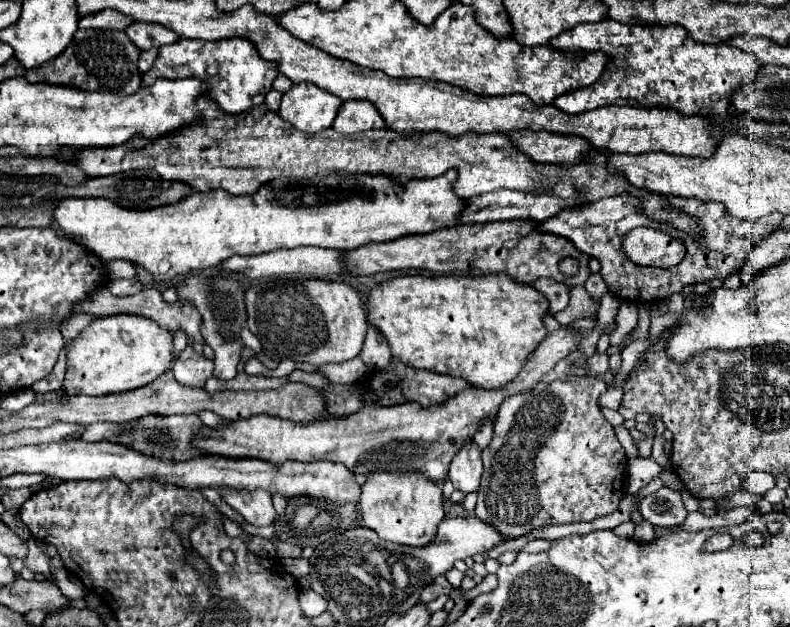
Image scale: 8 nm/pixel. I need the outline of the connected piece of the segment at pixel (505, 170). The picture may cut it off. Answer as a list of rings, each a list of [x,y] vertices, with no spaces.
[[[257,105],[245,113],[229,115],[217,111],[217,117],[207,119],[203,111],[199,111],[197,121],[189,123],[173,131],[173,135],[163,135],[159,139],[147,139],[143,135],[135,135],[129,139],[129,145],[115,147],[61,147],[59,161],[67,161],[85,171],[87,177],[101,177],[123,173],[131,169],[157,169],[163,179],[181,181],[195,191],[211,191],[223,189],[231,195],[253,195],[261,183],[269,183],[277,177],[295,177],[295,179],[313,179],[325,177],[329,173],[335,175],[351,175],[351,173],[377,173],[385,171],[385,175],[397,175],[397,179],[413,179],[413,177],[437,177],[447,169],[457,169],[459,179],[455,183],[455,193],[461,199],[469,199],[475,195],[483,195],[495,189],[517,189],[517,191],[553,191],[553,195],[561,195],[563,199],[579,199],[579,193],[589,201],[599,201],[603,197],[613,197],[623,191],[629,191],[643,199],[641,211],[655,221],[669,221],[677,229],[685,233],[701,233],[695,219],[689,219],[685,213],[677,209],[669,209],[667,203],[649,191],[633,189],[621,175],[609,175],[605,171],[605,155],[593,157],[591,163],[577,163],[573,167],[559,165],[537,165],[529,161],[521,151],[513,147],[509,137],[503,133],[491,135],[461,135],[459,139],[451,139],[441,131],[401,135],[387,127],[387,137],[383,139],[354,139],[354,135],[339,134],[329,128],[319,133],[308,134],[297,131],[289,123],[285,123],[277,113],[269,111],[265,105]]]

